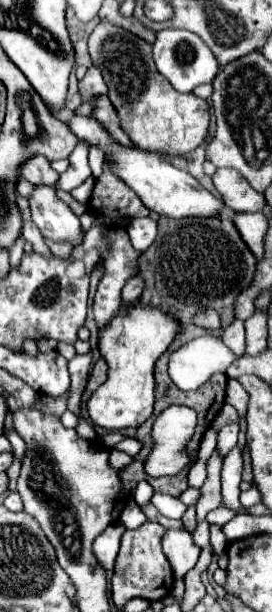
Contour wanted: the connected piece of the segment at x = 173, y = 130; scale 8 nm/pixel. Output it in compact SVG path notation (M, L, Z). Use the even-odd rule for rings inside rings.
M101 19L89 37L89 55L103 73L109 87L109 99L117 107L123 131L139 149L161 151L165 155L187 155L199 147L209 129L209 105L193 93L179 93L155 69L151 45L137 35Z

